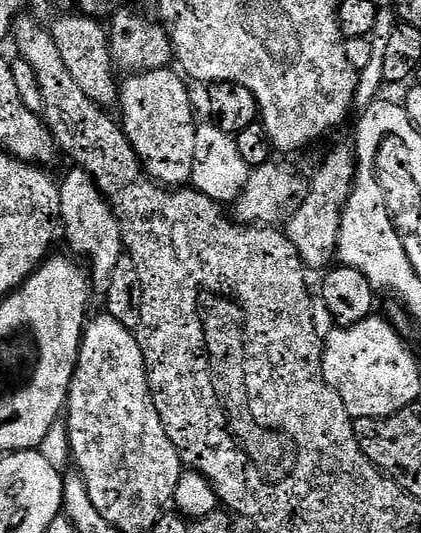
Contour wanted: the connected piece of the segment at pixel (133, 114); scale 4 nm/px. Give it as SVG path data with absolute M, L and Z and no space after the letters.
M172 70L146 72L135 77L136 84L128 84L125 88L123 86L122 131L153 181L164 186L184 186L192 178L192 155L197 125L192 124L194 109L189 89L185 81L175 71L173 72Z

